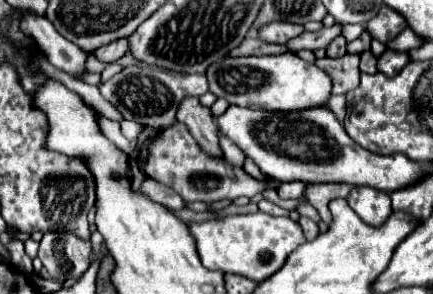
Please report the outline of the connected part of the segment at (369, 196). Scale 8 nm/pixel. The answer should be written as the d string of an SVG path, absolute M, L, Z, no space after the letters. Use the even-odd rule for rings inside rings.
M368 186L354 188L354 192L350 192L348 196L348 204L366 224L372 226L382 226L384 218L392 214L390 196L386 192Z

